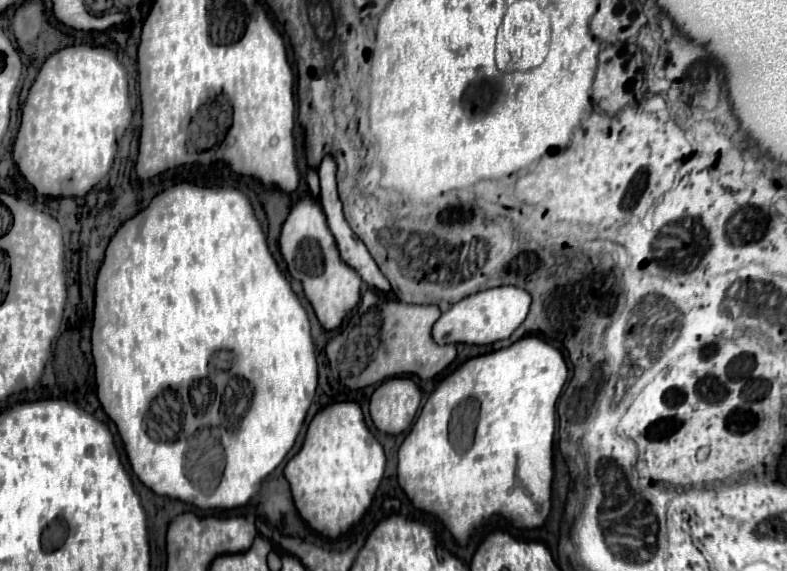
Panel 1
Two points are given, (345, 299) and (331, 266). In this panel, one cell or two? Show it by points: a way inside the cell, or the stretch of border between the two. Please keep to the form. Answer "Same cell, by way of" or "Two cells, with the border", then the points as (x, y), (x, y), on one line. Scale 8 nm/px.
Same cell, by way of (343, 282)

